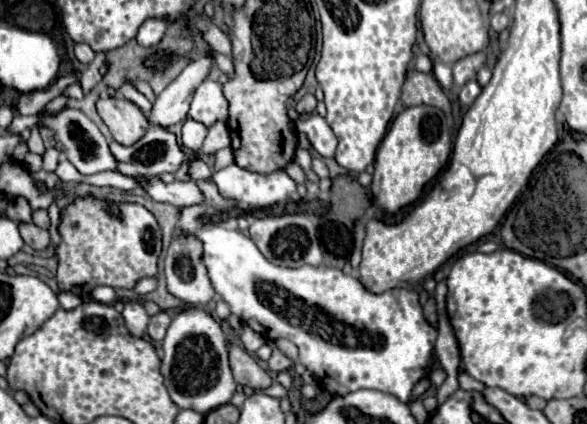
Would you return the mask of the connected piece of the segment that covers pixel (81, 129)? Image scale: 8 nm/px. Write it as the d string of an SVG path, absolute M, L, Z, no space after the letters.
M62 107L54 113L44 113L36 127L48 127L52 131L52 135L56 137L56 141L58 141L62 153L66 155L66 159L82 175L94 175L94 173L100 173L100 171L120 173L120 169L116 169L116 157L112 157L112 151L108 149L108 139L100 133L96 123L92 119L88 119L80 109Z

